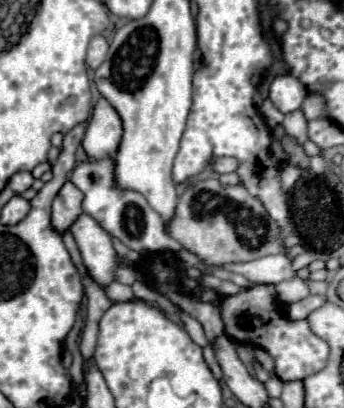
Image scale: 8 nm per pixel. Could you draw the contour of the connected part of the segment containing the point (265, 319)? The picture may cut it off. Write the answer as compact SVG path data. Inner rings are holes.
M252 285L242 293L228 295L220 299L222 319L226 325L226 335L238 343L254 343L266 349L276 361L276 375L284 381L302 381L304 377L318 373L328 361L328 343L316 337L306 321L290 321L284 317L284 309L276 309L276 293L272 285Z

